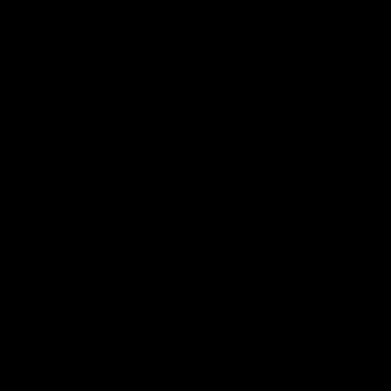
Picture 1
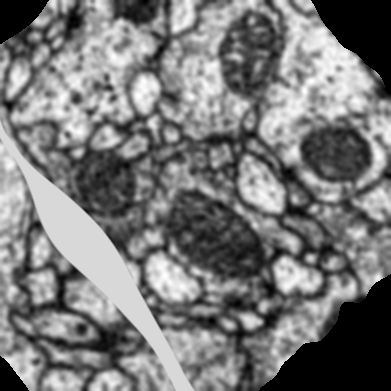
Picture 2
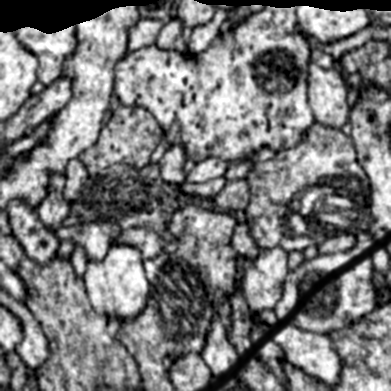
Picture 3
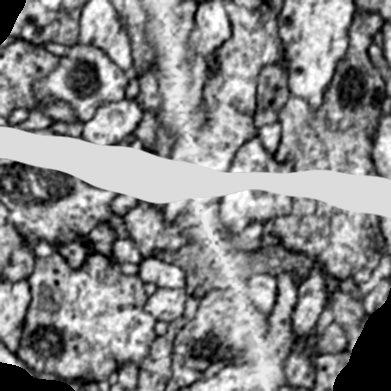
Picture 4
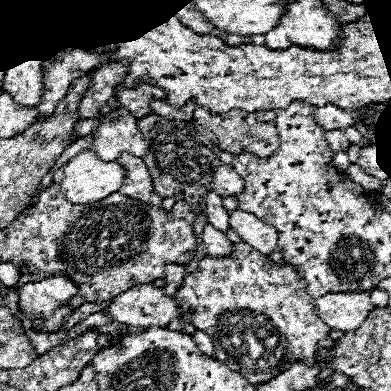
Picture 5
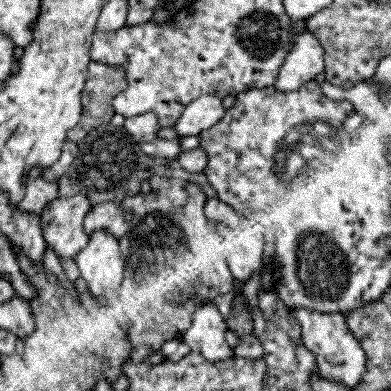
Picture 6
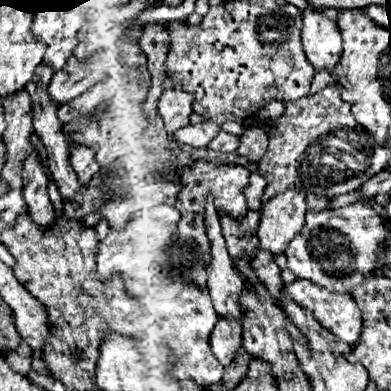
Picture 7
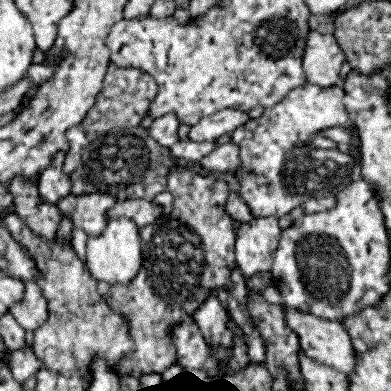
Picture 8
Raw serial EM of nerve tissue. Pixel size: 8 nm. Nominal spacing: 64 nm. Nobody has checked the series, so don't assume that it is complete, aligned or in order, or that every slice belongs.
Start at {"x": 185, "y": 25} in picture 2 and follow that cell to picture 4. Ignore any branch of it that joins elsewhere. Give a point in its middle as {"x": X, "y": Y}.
{"x": 9, "y": 303}

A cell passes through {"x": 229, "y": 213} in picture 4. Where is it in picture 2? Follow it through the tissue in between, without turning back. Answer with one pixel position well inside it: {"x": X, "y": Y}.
{"x": 169, "y": 282}

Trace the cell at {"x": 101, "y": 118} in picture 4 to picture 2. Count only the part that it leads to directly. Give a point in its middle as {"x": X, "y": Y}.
{"x": 258, "y": 186}

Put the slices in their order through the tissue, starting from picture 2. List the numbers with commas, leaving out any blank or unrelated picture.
2, 6, 5, 8, 3, 7, 4

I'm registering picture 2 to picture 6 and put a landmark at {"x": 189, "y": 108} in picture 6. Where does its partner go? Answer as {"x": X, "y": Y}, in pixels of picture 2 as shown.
{"x": 131, "y": 95}

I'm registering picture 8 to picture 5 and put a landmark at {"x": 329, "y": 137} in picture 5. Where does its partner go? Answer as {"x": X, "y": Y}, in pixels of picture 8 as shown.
{"x": 154, "y": 20}

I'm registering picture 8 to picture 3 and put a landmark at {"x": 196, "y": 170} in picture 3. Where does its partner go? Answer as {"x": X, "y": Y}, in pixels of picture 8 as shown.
{"x": 191, "y": 131}

